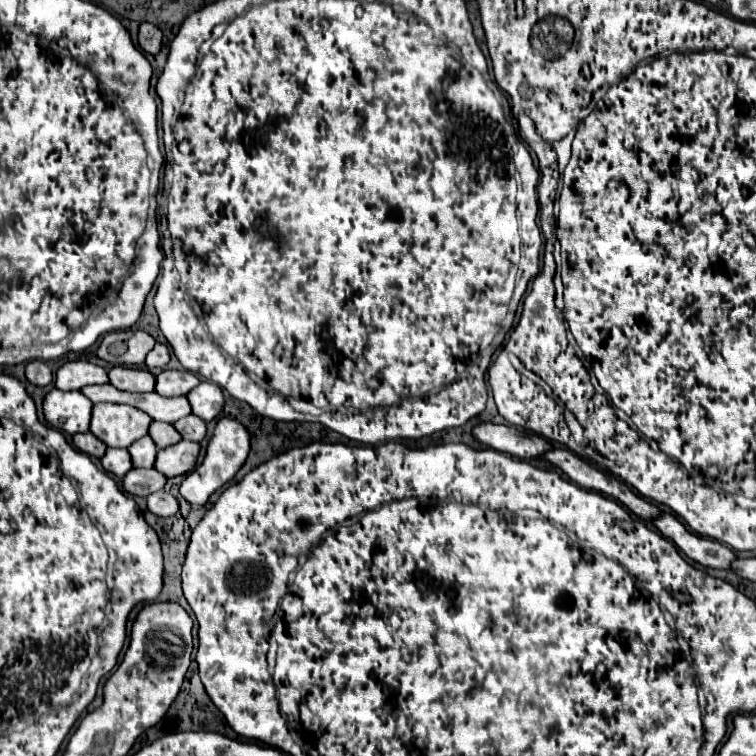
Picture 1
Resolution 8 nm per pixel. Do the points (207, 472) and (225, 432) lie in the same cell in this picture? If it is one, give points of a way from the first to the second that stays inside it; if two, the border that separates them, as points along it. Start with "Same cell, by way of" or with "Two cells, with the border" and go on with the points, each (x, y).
Same cell, by way of (214, 452)

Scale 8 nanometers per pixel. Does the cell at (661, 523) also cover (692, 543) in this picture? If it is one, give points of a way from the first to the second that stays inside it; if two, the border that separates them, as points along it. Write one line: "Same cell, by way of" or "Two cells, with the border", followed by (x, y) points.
Same cell, by way of (677, 534)

